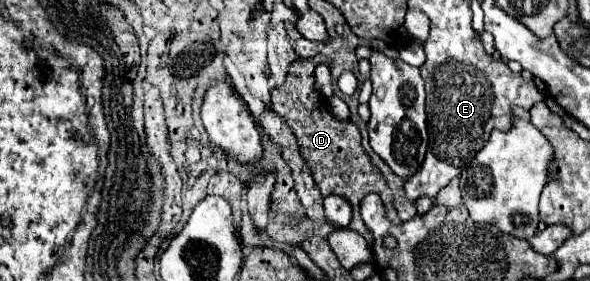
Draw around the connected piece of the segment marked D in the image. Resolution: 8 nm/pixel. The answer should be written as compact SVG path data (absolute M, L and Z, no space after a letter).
M315 54L309 58L297 58L287 72L285 84L279 88L271 88L271 106L275 110L275 114L279 114L291 128L291 132L297 138L299 144L299 152L305 160L305 164L311 170L311 176L315 180L315 184L319 186L323 196L329 194L339 194L343 198L347 198L351 202L353 208L353 220L349 224L351 230L359 232L369 244L371 244L371 232L363 226L361 222L361 214L359 214L359 202L365 194L369 192L377 192L385 206L387 212L391 212L391 222L399 224L399 216L397 210L393 206L393 192L387 186L381 170L371 162L371 158L367 156L367 152L361 146L361 134L357 130L357 126L353 122L341 122L337 120L331 112L327 102L321 98L321 94L317 96L315 88L313 88L313 68L317 64L325 64L325 66L333 66L331 64L331 56L325 54Z

